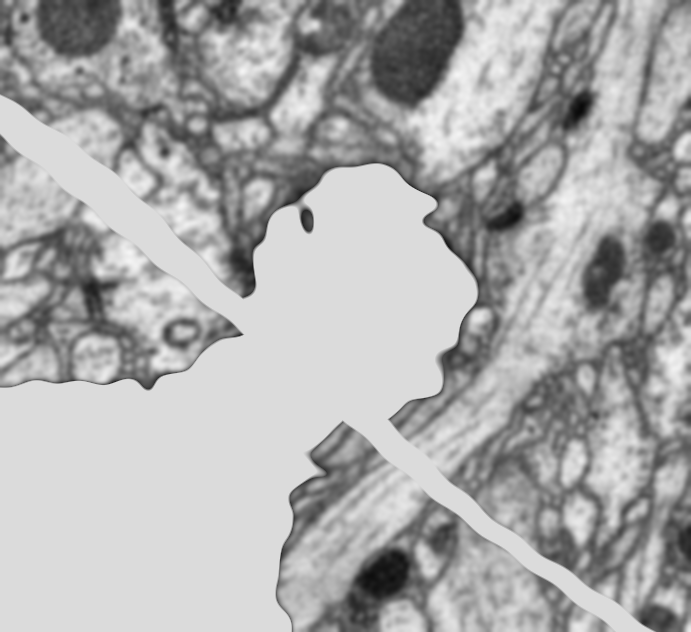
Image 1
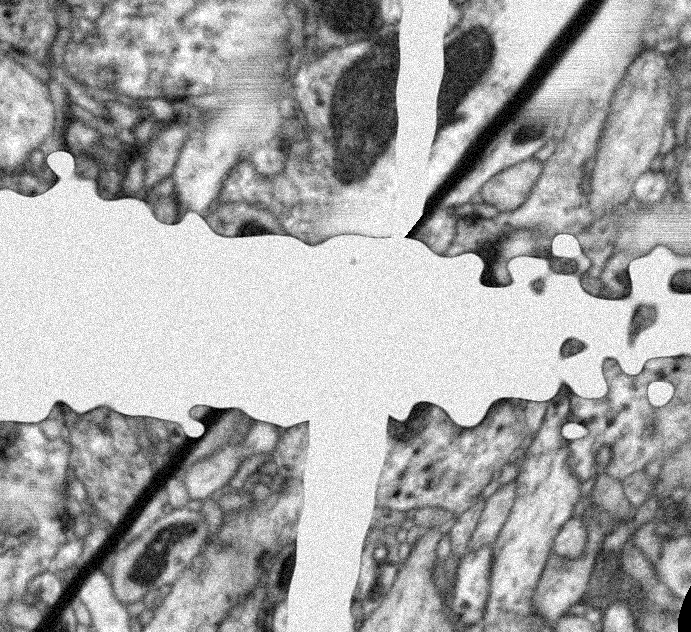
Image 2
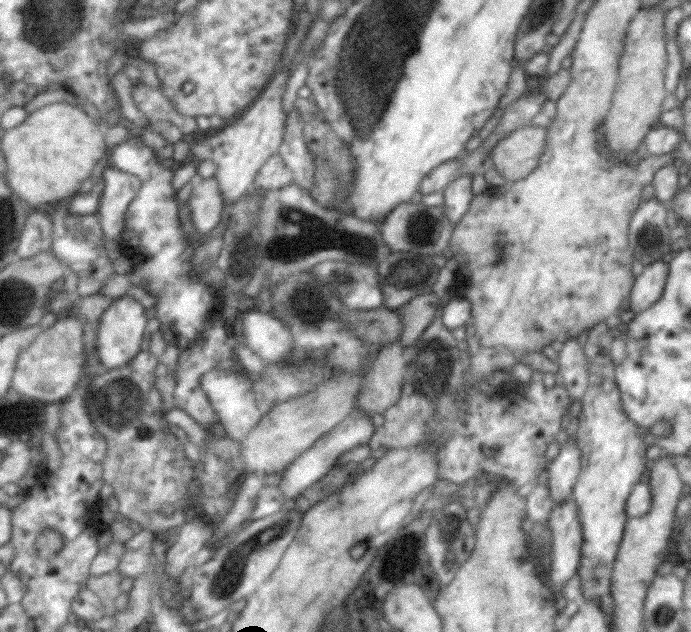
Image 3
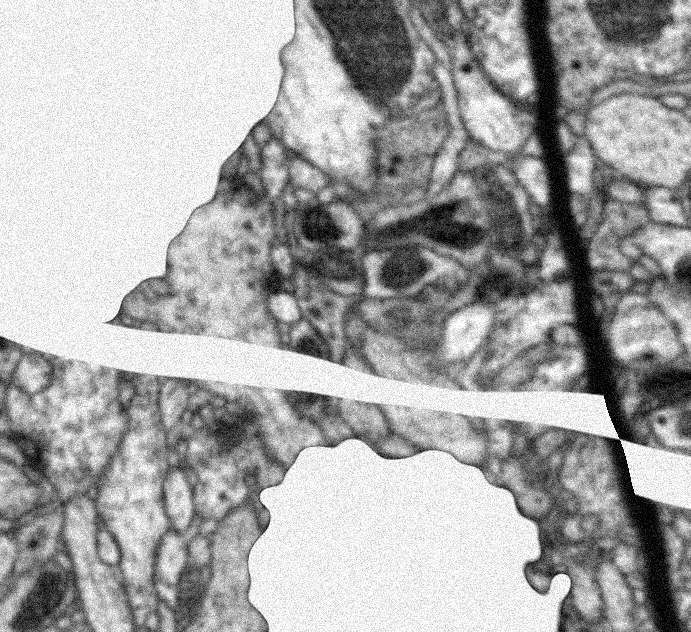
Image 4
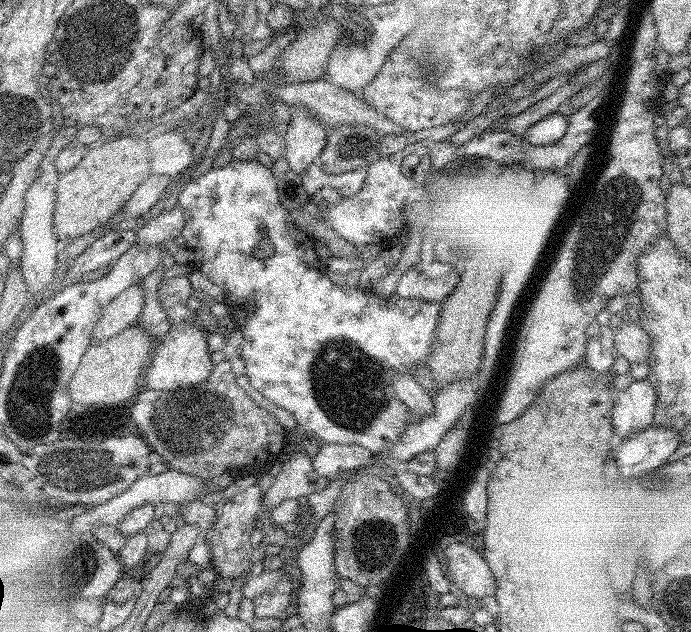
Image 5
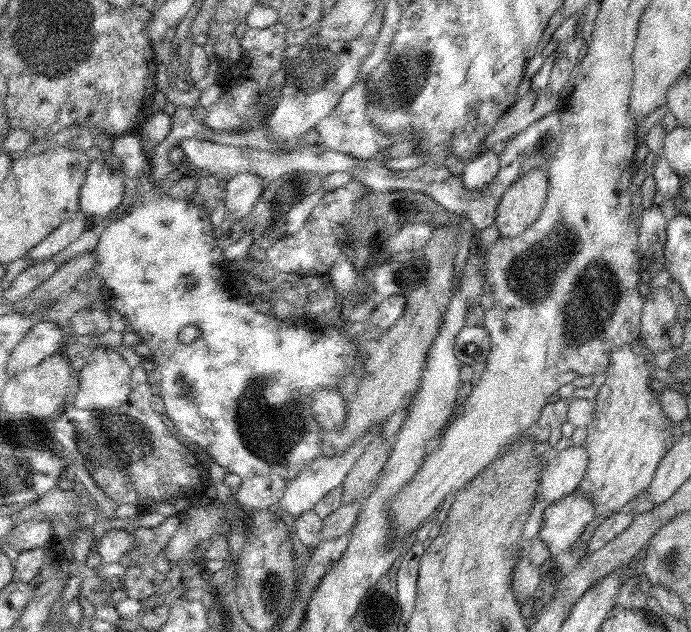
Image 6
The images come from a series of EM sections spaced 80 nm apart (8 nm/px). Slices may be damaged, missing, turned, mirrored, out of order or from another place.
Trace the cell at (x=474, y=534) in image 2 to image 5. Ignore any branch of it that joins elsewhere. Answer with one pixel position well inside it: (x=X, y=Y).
(x=636, y=405)

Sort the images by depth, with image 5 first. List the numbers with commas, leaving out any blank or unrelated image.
5, 6, 1, 4, 3, 2

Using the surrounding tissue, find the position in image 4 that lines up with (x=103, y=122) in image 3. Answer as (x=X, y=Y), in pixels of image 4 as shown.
(x=580, y=110)

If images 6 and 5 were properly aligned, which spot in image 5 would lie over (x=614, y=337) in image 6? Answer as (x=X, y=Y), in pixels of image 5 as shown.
(x=638, y=248)

